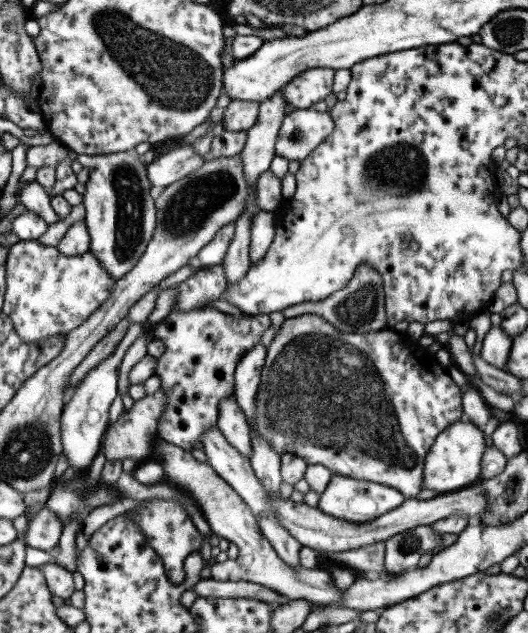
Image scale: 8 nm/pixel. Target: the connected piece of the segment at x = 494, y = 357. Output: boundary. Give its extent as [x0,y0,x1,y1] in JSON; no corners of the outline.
[478,327,512,371]

